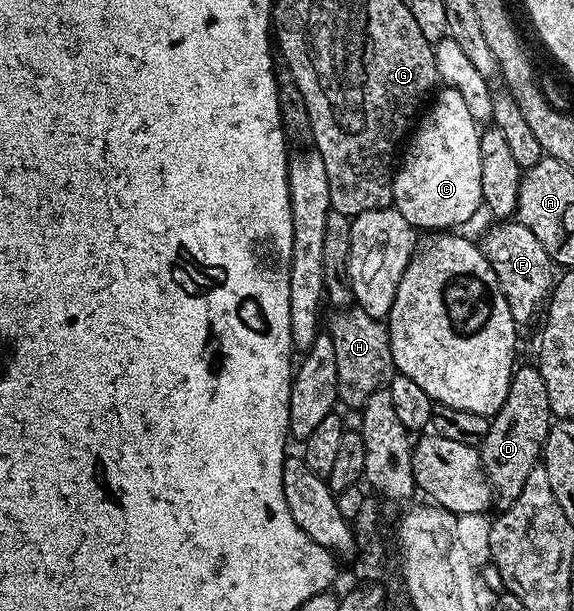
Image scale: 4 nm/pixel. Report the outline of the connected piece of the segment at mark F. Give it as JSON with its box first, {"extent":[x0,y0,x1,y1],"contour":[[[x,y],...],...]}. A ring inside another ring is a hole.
{"extent":[480,220,556,323],"contour":[[[498,220],[482,235],[480,245],[482,255],[492,264],[492,272],[496,272],[496,280],[500,280],[504,300],[508,300],[515,323],[530,322],[537,314],[539,317],[556,281],[556,267],[548,252],[544,252],[544,244],[540,244],[524,224],[516,220]]]}

